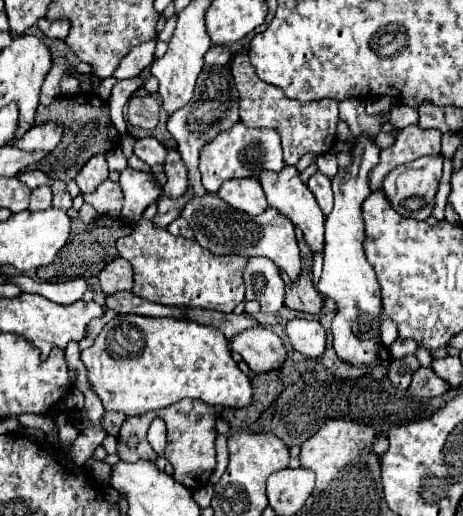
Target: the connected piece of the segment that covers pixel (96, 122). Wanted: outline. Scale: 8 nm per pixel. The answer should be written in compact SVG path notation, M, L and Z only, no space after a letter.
M79 92L73 96L59 96L49 106L39 104L37 112L35 112L35 124L45 124L45 122L63 124L63 128L65 128L63 138L61 138L59 146L49 156L45 156L37 164L33 164L33 168L43 170L45 174L49 174L53 178L61 178L65 182L71 182L91 156L95 156L99 152L109 152L111 148L117 148L121 142L119 132L111 124L109 106L95 92Z

